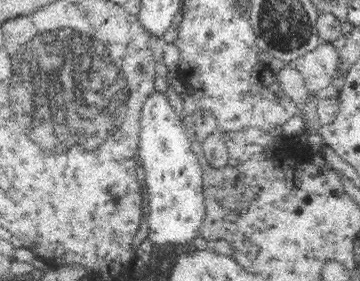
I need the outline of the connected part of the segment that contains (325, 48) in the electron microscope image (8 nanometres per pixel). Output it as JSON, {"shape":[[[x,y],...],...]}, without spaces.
{"shape":[[[322,42],[312,52],[296,59],[293,66],[302,76],[310,94],[315,94],[336,77],[339,60],[339,51],[332,42]]]}

